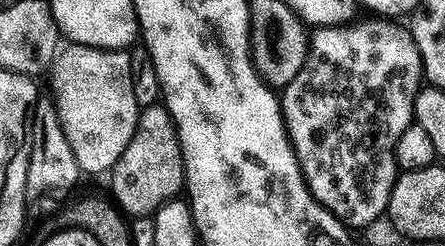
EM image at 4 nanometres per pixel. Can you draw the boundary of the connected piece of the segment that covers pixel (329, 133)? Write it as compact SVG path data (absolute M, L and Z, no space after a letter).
M391 17L367 18L371 19L363 19L360 23L343 21L330 27L314 28L309 35L307 59L304 60L303 67L297 73L297 77L293 77L293 81L289 81L289 85L282 88L281 91L283 124L287 126L287 137L291 141L291 148L295 150L295 156L299 159L299 167L303 170L303 179L311 190L311 196L351 229L356 229L355 227L370 228L387 210L389 197L393 193L393 185L400 174L399 162L395 159L395 146L401 141L401 135L405 133L405 129L409 129L409 125L415 118L415 98L418 97L421 84L425 79L421 53L417 49L410 30L404 24L403 27L399 24L402 22Z

